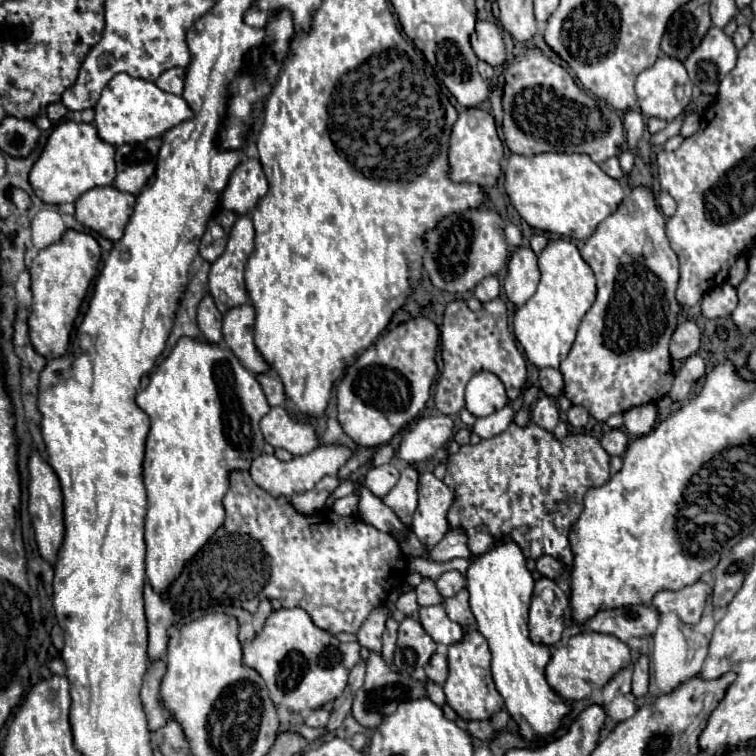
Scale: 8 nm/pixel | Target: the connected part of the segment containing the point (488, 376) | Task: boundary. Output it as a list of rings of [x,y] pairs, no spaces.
[[[481,371],[471,377],[465,389],[465,407],[475,417],[487,417],[499,409],[503,409],[509,399],[505,395],[505,387],[497,375],[489,371]]]

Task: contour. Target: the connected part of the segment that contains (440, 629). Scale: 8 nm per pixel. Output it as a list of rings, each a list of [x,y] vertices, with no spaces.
[[[441,603],[431,607],[419,607],[419,621],[423,623],[423,629],[435,639],[435,643],[453,645],[463,637],[461,625],[447,617],[445,607]]]

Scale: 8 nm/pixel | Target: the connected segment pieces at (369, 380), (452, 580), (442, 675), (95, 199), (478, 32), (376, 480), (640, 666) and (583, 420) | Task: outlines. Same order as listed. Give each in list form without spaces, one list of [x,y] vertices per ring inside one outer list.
[[[417,317],[387,331],[347,369],[337,387],[337,419],[357,445],[379,447],[389,443],[411,419],[419,417],[437,375],[437,343],[437,325],[425,317]]]
[[[445,571],[437,579],[437,589],[439,589],[439,595],[443,595],[443,599],[453,597],[463,587],[465,587],[465,579],[463,579],[463,575],[459,571]]]
[[[435,653],[427,667],[425,667],[425,673],[427,673],[427,679],[437,683],[437,685],[443,685],[445,679],[447,679],[447,657],[441,655],[441,653]]]
[[[93,187],[75,201],[75,219],[109,241],[119,241],[135,207],[135,195],[115,187]]]
[[[477,21],[475,33],[471,35],[471,45],[475,55],[489,63],[491,67],[499,67],[505,61],[505,45],[501,37],[501,27],[491,21]]]
[[[391,463],[381,467],[371,467],[365,475],[365,487],[377,497],[383,497],[387,491],[391,491],[391,487],[395,487],[397,481],[399,481],[399,469]]]
[[[641,655],[633,667],[633,695],[643,697],[649,685],[649,657]]]
[[[573,405],[573,407],[567,411],[567,419],[569,419],[569,423],[571,423],[575,429],[583,429],[583,427],[587,425],[587,421],[589,421],[589,413],[587,413],[587,409],[581,407],[581,405]]]

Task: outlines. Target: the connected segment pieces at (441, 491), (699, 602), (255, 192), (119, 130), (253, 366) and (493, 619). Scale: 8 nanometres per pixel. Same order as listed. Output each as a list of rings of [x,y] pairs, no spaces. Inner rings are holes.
[[[421,473],[419,477],[419,505],[413,515],[411,529],[421,539],[421,543],[431,549],[437,545],[449,525],[447,525],[447,509],[453,503],[453,491],[439,481],[433,473]]]
[[[697,581],[679,591],[659,591],[651,605],[659,613],[675,613],[683,623],[699,623],[707,597],[711,595],[711,585]]]
[[[259,159],[241,161],[221,195],[221,205],[235,213],[249,213],[257,201],[267,193],[267,179]]]
[[[117,73],[107,87],[101,93],[101,99],[95,105],[95,127],[99,131],[99,137],[119,147],[123,143],[145,143],[147,139],[161,137],[171,127],[183,123],[185,119],[191,119],[191,109],[187,101],[179,95],[167,93],[159,89],[155,83],[145,79],[129,77],[127,73]]]
[[[249,303],[233,307],[223,317],[223,341],[237,355],[243,367],[259,375],[265,373],[269,367],[263,361],[257,347],[253,345],[253,321],[255,309]]]
[[[503,539],[493,551],[473,557],[467,571],[467,589],[471,593],[471,611],[477,619],[479,633],[487,639],[491,651],[491,673],[497,691],[505,699],[507,711],[519,725],[519,735],[525,741],[535,741],[553,735],[563,719],[571,713],[571,705],[559,697],[545,679],[545,667],[551,659],[551,647],[529,639],[529,603],[533,595],[533,577],[525,567],[521,549]]]

